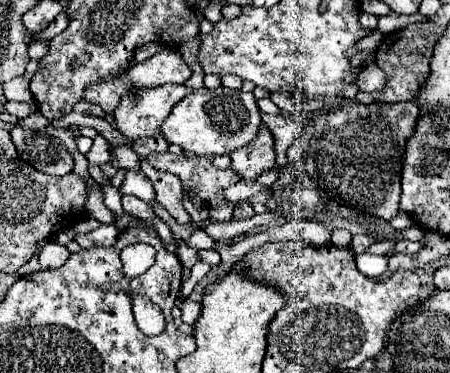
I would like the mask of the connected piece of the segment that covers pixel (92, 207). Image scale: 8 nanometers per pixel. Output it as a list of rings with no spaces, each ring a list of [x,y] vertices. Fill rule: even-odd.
[[[92,182],[92,186],[88,186],[88,192],[90,192],[90,196],[88,196],[88,202],[86,202],[86,214],[96,218],[100,224],[116,224],[116,216],[102,202],[100,186],[96,186]]]

